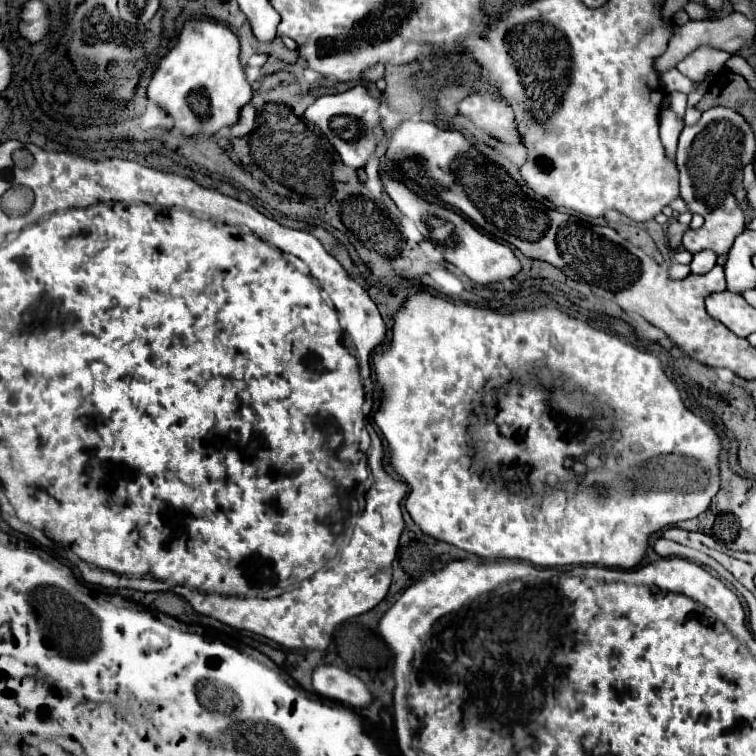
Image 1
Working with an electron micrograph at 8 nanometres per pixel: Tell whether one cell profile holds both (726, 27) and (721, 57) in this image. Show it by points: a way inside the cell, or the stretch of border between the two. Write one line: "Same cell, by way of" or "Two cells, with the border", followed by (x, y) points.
Two cells, with the border (676, 68), (681, 60), (684, 60), (689, 54), (696, 52), (703, 46), (708, 46), (730, 55)

